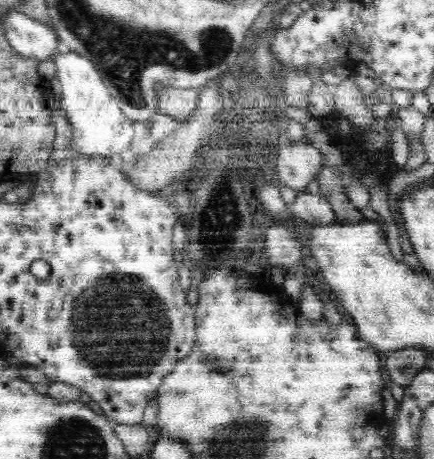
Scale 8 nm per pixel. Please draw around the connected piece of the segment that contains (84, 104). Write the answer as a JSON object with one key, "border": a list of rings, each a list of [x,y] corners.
{"border":[[[63,50],[55,57],[56,77],[61,83],[62,101],[66,103],[68,121],[72,125],[70,139],[76,143],[76,149],[84,155],[112,155],[126,152],[134,140],[134,122],[123,115],[120,106],[104,85],[104,80],[96,66],[90,60],[76,54],[73,50]]]}

